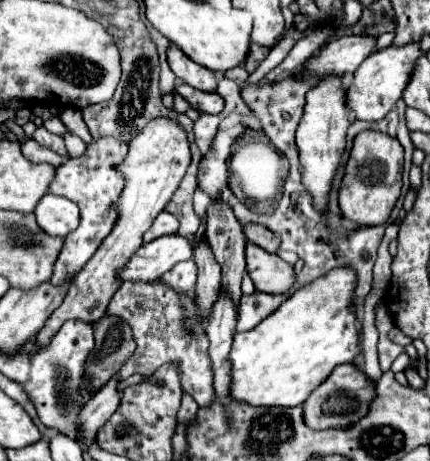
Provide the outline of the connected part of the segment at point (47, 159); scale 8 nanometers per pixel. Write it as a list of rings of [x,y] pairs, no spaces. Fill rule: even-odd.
[[[27,139],[27,143],[21,147],[21,151],[23,151],[23,155],[29,161],[33,161],[33,163],[49,163],[53,167],[59,167],[59,165],[63,165],[69,159],[69,155],[63,157],[59,153],[53,153],[51,149],[37,145],[33,139]]]

